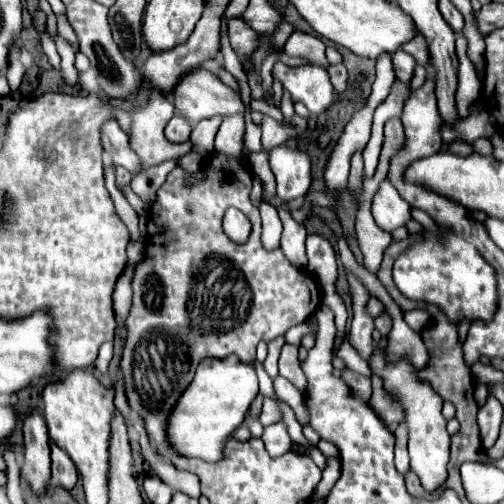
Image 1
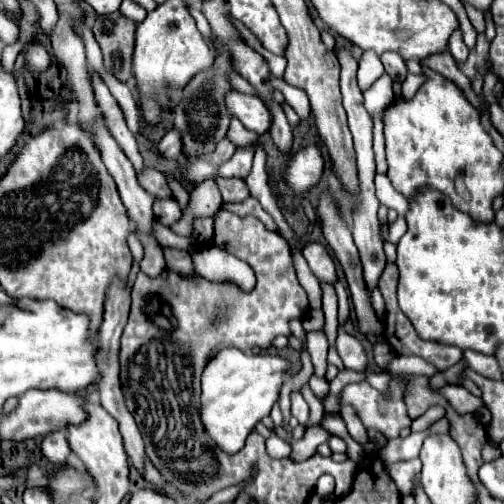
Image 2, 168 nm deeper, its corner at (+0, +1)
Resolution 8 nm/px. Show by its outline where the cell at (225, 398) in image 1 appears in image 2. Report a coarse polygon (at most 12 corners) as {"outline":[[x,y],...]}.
{"outline":[[224,348],[202,374],[200,422],[236,454],[290,362]]}

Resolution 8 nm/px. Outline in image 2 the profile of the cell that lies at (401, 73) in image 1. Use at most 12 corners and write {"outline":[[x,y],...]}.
{"outline":[[396,52],[380,56],[388,76],[394,82],[404,82],[408,74],[406,62]]}

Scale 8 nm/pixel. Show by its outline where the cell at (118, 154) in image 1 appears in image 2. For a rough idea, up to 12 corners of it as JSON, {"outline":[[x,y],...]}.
{"outline":[[144,166],[136,172],[142,188],[156,198],[172,198],[164,174]]}

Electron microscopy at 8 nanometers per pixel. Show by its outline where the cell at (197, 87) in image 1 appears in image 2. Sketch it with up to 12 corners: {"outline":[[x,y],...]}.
{"outline":[[228,90],[224,102],[258,136],[268,132],[270,114],[262,100]]}

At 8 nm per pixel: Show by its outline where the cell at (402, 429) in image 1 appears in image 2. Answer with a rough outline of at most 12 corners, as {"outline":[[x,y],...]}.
{"outline":[[400,460],[386,470],[400,492],[410,492],[420,460]]}

